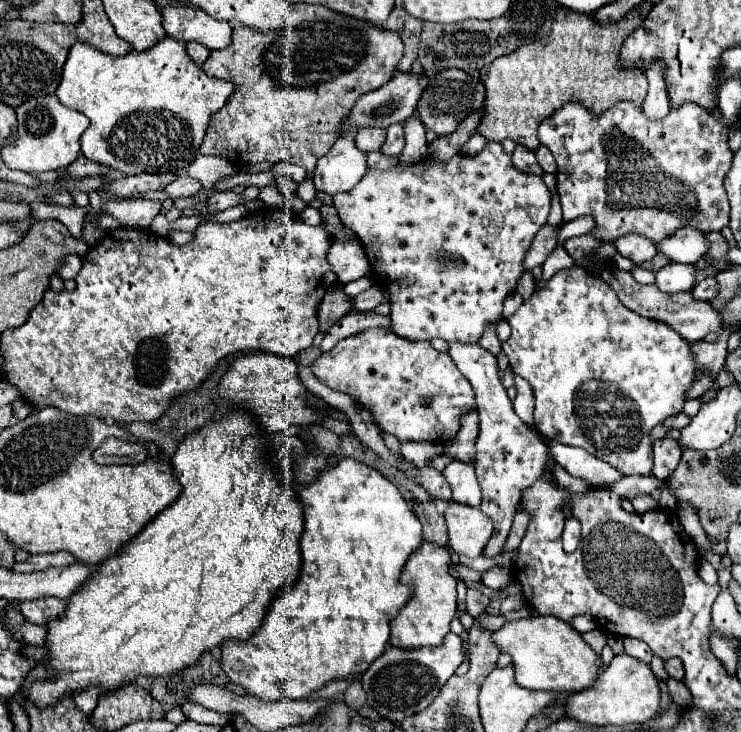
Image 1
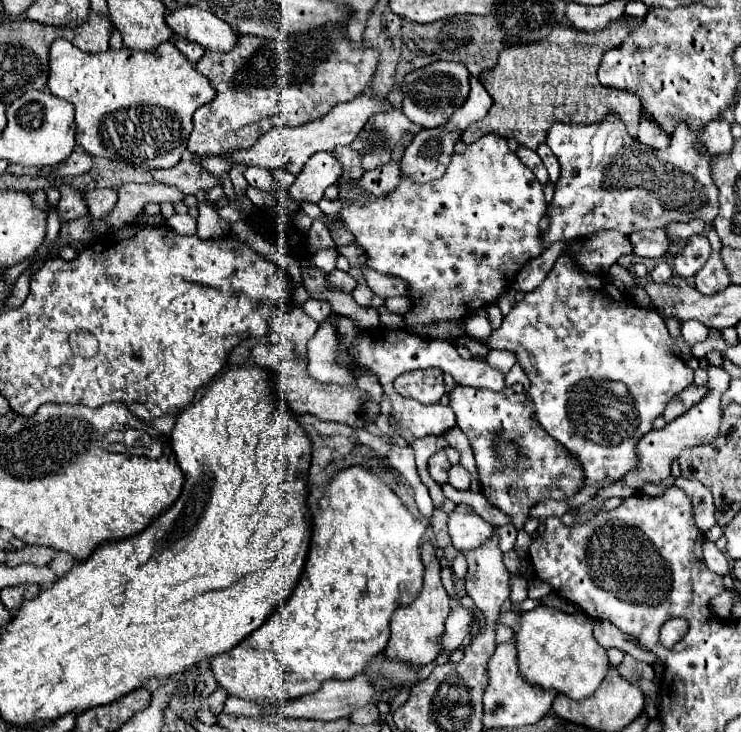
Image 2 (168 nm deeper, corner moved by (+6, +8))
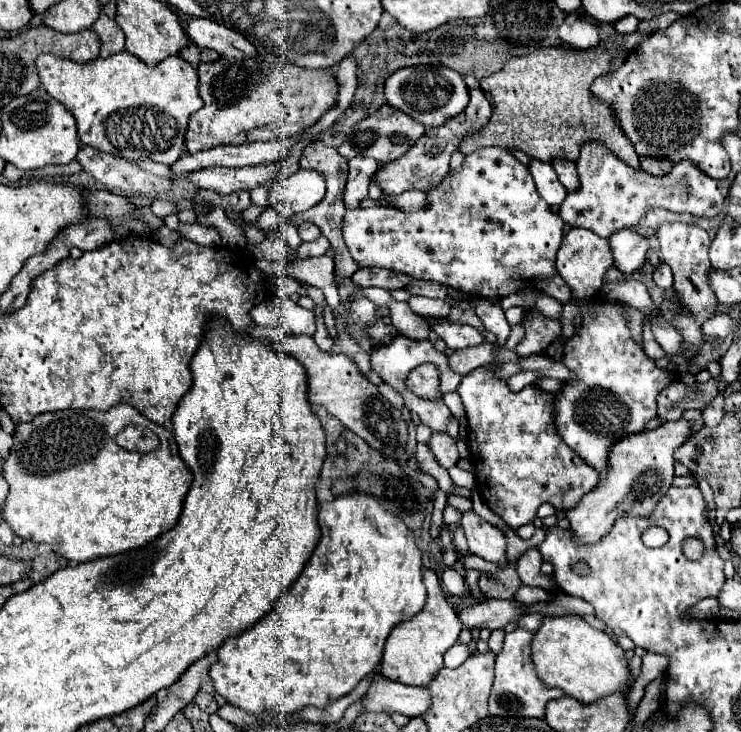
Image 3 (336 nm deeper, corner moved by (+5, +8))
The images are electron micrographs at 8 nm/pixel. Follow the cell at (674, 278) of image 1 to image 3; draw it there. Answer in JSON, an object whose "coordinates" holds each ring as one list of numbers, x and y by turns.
{"coordinates":[[660,263,654,273,652,273,652,279,654,283,660,287,660,289,670,289,672,287,672,271,666,263]]}

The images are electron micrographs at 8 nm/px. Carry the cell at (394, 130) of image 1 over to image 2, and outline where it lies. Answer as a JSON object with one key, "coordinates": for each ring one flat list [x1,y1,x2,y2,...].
{"coordinates":[[383,147,381,151,371,151,367,155,363,155,363,169,375,169,379,165,385,165,391,161,391,147]]}

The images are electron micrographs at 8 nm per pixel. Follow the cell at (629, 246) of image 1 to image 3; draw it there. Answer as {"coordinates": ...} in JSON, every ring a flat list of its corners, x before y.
{"coordinates":[[572,227,564,235,560,249,558,249,558,273,570,285,576,299,586,299,600,291,604,283,604,273,608,271,610,263,612,263,610,245,606,239,594,235,592,231,582,231,576,227]]}

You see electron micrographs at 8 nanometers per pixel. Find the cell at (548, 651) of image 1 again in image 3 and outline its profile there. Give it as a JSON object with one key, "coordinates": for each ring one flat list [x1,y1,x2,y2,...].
{"coordinates":[[578,615,546,617,532,639,532,659,536,673,546,687,560,687,566,695,578,699,584,705,612,693,628,695,630,691,630,667,622,647,614,643,610,635,590,627]]}

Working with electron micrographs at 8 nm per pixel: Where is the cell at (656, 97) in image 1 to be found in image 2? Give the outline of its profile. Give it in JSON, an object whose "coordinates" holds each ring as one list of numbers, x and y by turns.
{"coordinates":[[649,115,641,117,641,131,637,133,637,137,641,143,655,147,655,149,663,149,669,145,669,137,663,131,663,127,659,127,659,123,653,121]]}

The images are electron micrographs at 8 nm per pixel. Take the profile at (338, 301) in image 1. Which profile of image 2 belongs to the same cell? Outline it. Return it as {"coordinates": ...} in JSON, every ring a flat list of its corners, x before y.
{"coordinates":[[339,269,331,271,331,275,327,275,327,283,329,283,333,289,343,291,343,293,351,293,351,291,355,289,355,285,357,285,355,279,353,279,349,273,339,271]]}

